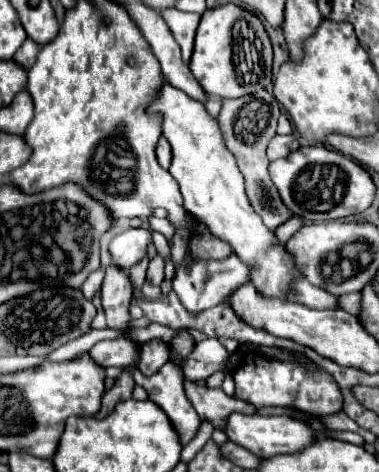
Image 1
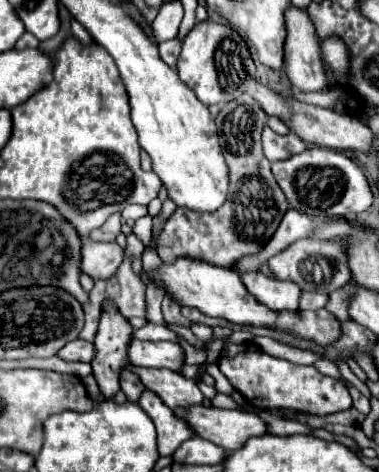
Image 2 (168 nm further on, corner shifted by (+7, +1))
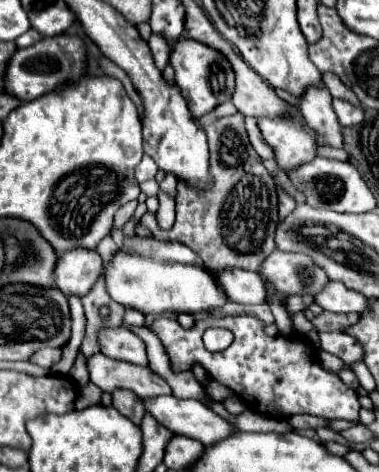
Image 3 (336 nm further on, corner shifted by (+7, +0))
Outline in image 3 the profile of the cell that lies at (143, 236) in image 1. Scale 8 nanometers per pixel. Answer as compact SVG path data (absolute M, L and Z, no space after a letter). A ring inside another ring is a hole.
M73 248L57 260L55 282L63 294L85 296L103 274L103 260L93 248Z

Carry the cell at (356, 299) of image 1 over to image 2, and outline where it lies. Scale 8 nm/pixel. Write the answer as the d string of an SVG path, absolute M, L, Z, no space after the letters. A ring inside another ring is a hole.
M303 291L301 301L299 301L299 309L301 311L303 309L321 309L321 307L325 307L327 299L329 297L325 293L307 293L307 291Z

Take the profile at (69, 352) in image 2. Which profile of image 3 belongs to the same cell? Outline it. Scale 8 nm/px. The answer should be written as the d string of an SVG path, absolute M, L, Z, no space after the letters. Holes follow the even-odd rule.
M43 348L43 350L39 350L33 358L31 358L31 362L35 362L35 364L39 364L39 366L43 366L43 368L51 368L53 364L57 364L61 360L61 348Z

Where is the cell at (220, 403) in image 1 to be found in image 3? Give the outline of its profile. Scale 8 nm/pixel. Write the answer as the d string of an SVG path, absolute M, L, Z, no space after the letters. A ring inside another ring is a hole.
M95 354L87 358L87 366L91 372L91 382L97 384L103 392L113 392L115 388L129 388L141 398L157 398L171 394L169 384L151 368L113 360L105 354Z

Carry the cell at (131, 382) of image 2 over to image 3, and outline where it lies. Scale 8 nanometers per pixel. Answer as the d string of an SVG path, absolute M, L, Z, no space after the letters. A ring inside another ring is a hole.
M119 388L113 392L113 406L123 414L127 416L129 420L133 420L135 424L141 422L143 414L145 414L145 406L143 406L143 400L135 394L135 392L129 392L125 388Z

